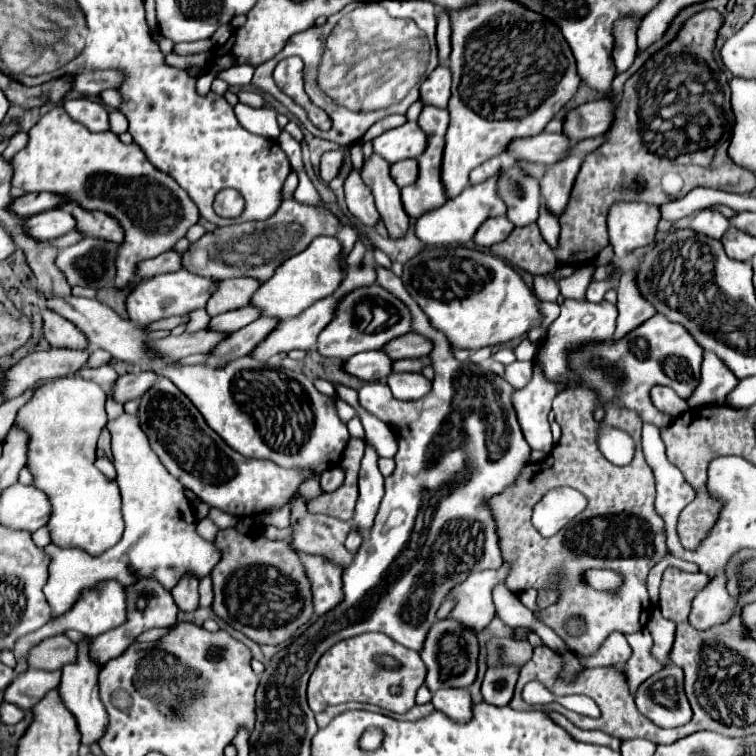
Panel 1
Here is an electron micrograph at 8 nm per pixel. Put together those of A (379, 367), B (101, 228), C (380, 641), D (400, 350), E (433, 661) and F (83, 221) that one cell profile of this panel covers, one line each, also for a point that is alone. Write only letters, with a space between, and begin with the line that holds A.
A
B F
C
D
E

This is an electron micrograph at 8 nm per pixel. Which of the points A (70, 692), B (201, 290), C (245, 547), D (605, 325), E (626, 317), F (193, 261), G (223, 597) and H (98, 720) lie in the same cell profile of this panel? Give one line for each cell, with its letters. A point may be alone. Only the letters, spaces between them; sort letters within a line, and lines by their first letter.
A H
B
C G
D
E
F

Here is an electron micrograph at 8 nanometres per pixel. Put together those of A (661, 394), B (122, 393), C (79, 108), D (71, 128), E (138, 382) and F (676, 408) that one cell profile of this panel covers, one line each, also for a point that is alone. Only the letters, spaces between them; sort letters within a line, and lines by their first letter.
A F
B E
C
D

